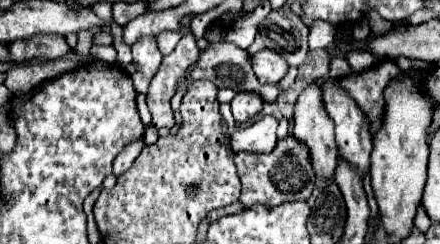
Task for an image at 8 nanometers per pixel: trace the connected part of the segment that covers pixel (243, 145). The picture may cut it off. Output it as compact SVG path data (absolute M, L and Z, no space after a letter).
M222 106L221 115L230 130L233 153L239 153L239 151L271 153L271 149L277 145L277 135L275 135L275 131L277 131L277 119L275 117L265 115L257 123L253 123L251 127L238 129L230 108L225 109L224 113Z

